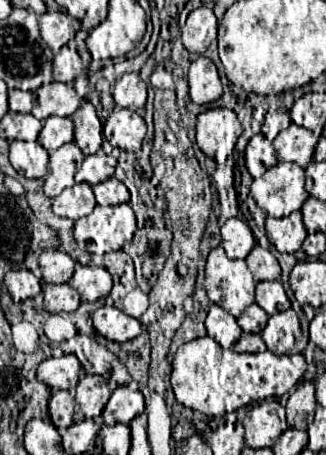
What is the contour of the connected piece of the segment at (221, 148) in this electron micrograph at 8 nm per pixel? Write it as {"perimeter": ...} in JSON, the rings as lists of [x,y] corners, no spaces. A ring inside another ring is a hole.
{"perimeter":[[[213,108],[197,116],[197,144],[201,152],[223,164],[241,136],[241,124],[233,110]]]}

